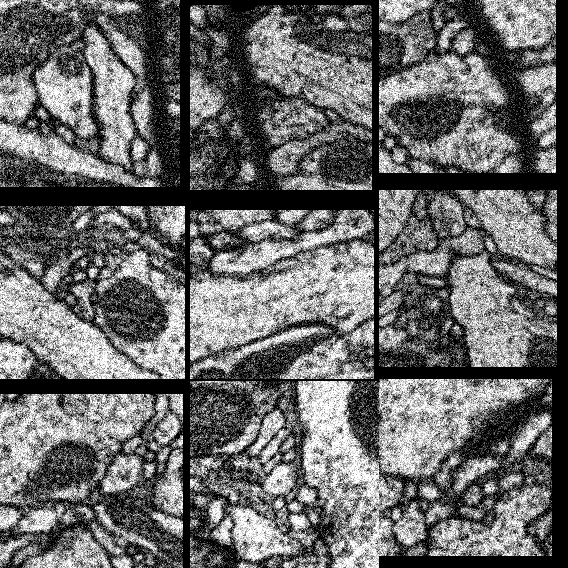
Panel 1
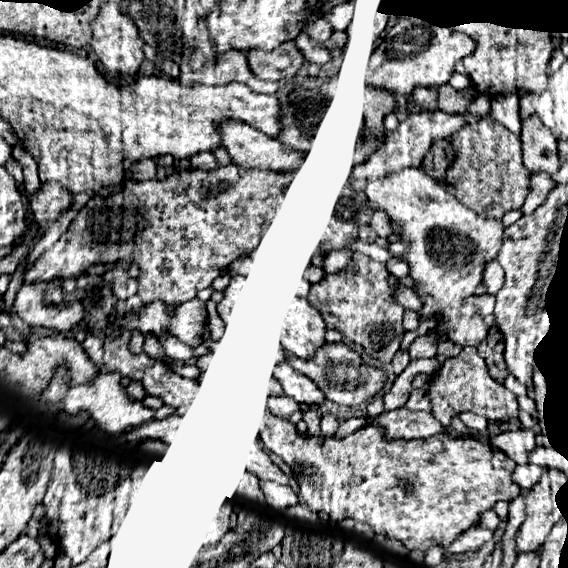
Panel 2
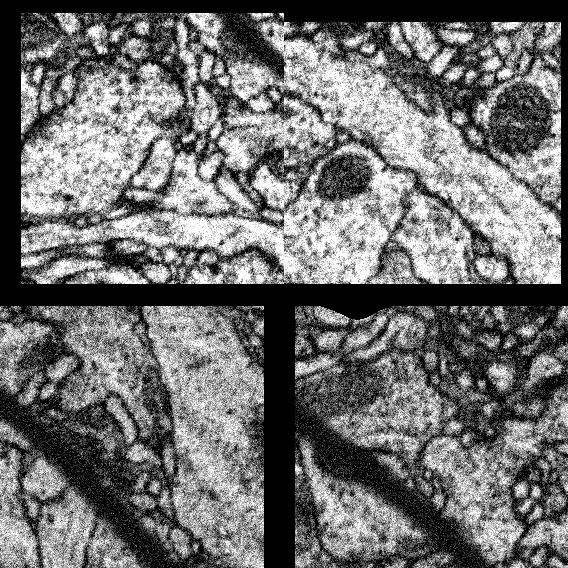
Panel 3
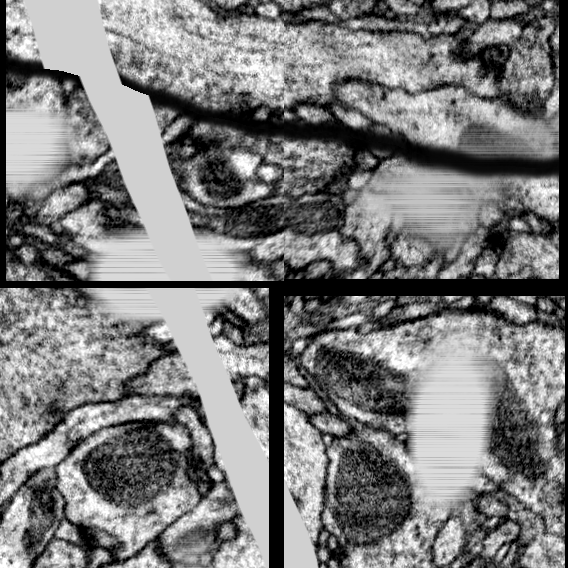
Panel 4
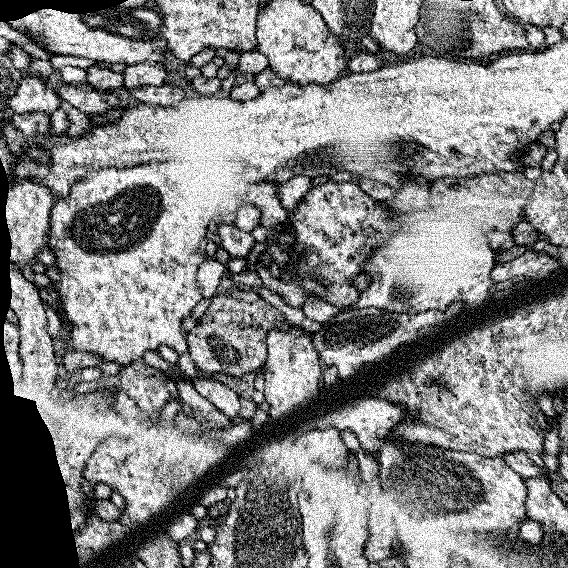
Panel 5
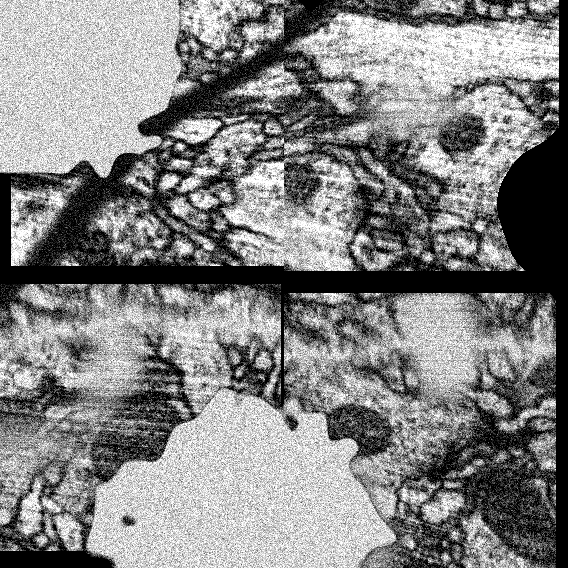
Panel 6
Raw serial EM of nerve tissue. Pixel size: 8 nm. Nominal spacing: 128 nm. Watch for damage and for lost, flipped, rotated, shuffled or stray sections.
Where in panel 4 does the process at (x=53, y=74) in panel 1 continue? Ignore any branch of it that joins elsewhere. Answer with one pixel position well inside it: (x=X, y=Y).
(x=293, y=450)

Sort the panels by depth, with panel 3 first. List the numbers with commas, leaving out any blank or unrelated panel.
3, 1, 6, 5, 4, 2

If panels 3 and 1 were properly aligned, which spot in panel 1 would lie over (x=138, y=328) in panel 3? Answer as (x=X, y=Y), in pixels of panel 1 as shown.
(x=436, y=283)

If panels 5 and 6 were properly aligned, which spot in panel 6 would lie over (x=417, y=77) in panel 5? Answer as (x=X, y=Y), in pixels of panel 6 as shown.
(x=335, y=34)

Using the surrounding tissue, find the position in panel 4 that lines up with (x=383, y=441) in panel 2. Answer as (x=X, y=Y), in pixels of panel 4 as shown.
(x=467, y=332)

